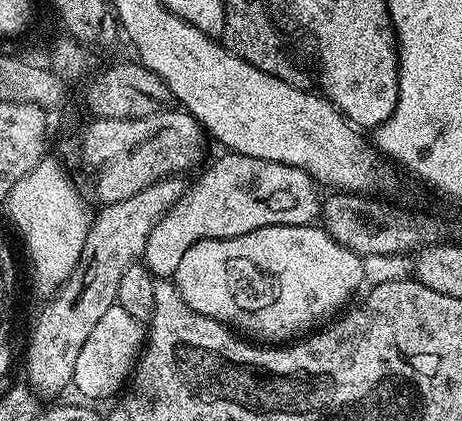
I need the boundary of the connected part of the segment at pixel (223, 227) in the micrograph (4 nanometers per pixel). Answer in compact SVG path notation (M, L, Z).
M221 153L194 183L190 182L186 186L179 201L175 201L175 205L171 205L171 209L167 209L167 213L163 213L163 217L151 229L151 235L147 237L143 263L154 276L171 277L179 269L183 253L187 253L191 245L204 239L243 237L243 233L251 233L264 227L303 227L312 224L320 216L323 202L322 196L317 196L317 191L319 192L318 184L303 169L279 165L275 161L259 161L259 157Z

